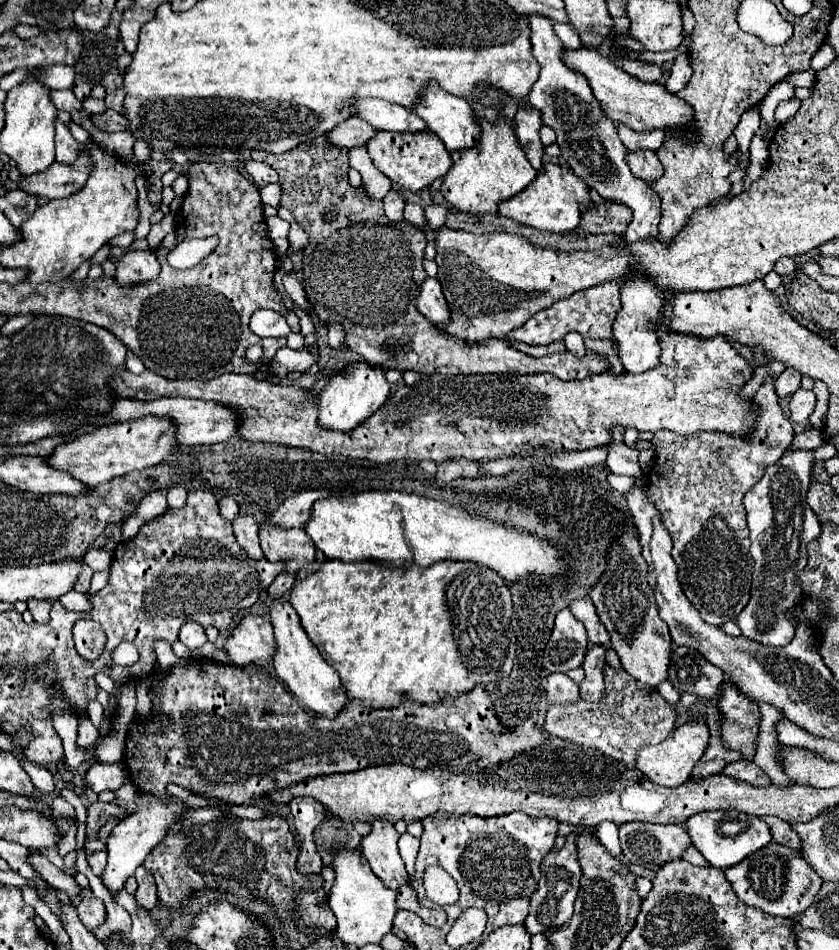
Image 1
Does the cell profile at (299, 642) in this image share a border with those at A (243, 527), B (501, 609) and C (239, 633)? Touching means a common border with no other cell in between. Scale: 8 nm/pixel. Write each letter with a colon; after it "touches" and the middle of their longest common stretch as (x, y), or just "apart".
A: apart
B: touches (317, 649)
C: touches (273, 637)

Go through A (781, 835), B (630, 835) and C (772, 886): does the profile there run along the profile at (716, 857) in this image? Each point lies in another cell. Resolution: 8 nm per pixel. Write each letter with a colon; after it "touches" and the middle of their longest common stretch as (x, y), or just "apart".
A: touches (767, 826)
B: touches (688, 834)
C: touches (748, 856)

